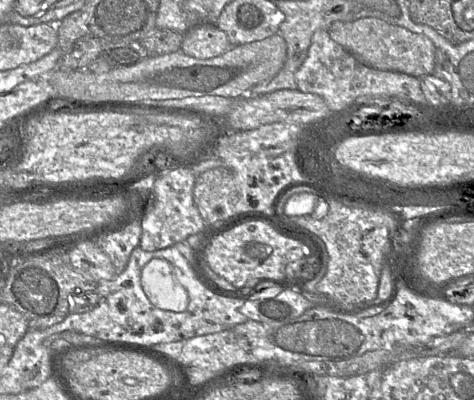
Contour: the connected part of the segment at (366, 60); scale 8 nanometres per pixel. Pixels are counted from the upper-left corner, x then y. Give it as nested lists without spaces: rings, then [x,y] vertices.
[[[364,17],[350,22],[335,21],[327,31],[333,41],[366,65],[414,77],[433,74],[435,47],[425,35],[413,33],[375,17]]]

